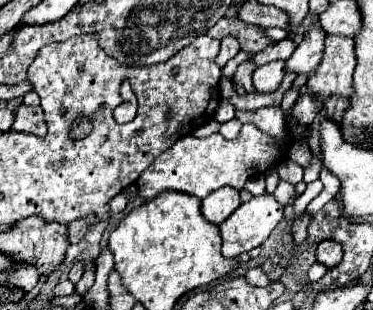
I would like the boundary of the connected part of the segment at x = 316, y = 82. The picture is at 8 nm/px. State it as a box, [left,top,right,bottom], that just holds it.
[309,38,355,100]

